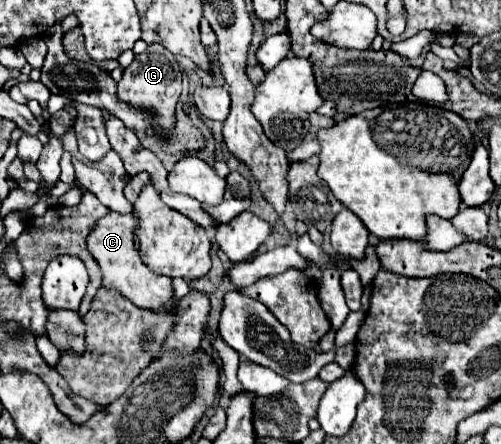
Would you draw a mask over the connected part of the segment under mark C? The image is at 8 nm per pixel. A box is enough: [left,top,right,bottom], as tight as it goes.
[87,212,175,310]

